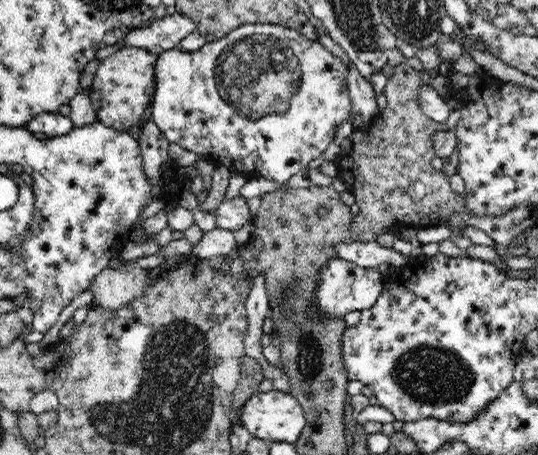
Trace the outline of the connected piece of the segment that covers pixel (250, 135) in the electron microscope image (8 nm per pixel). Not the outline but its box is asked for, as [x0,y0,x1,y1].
[151,24,351,184]

